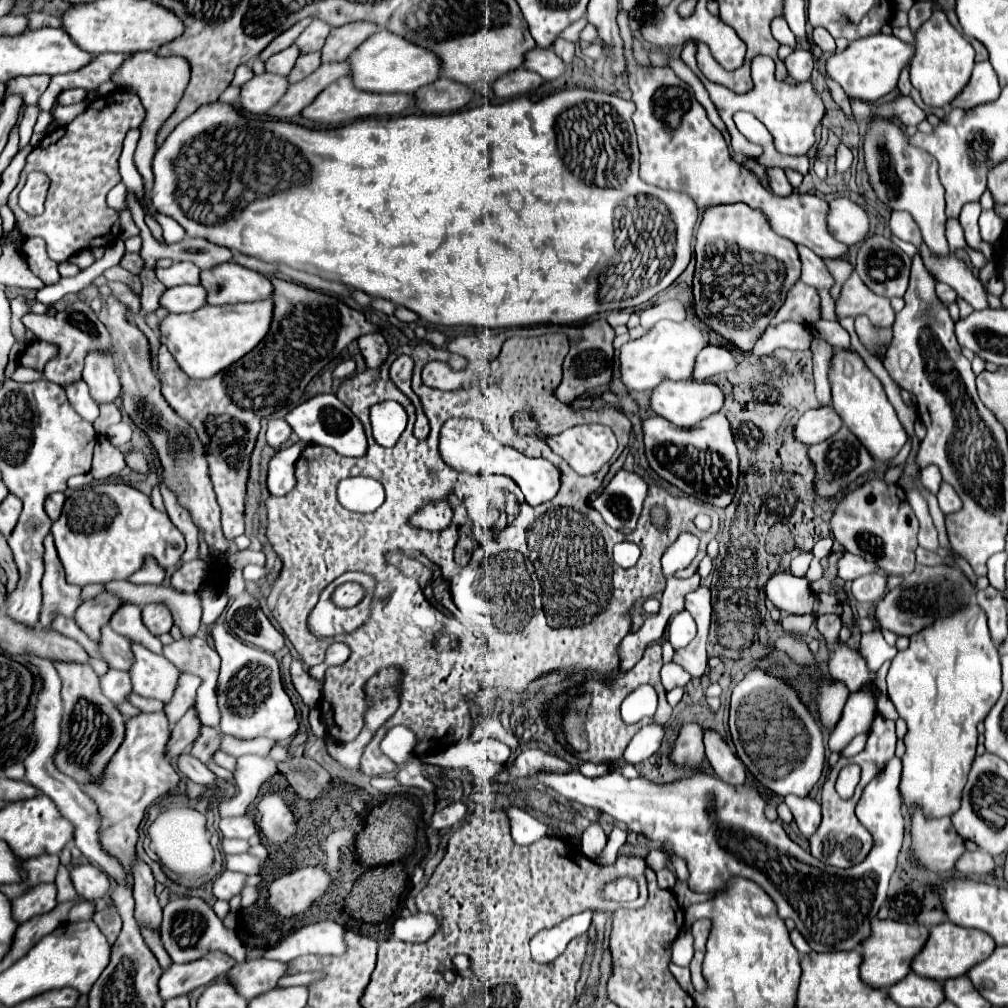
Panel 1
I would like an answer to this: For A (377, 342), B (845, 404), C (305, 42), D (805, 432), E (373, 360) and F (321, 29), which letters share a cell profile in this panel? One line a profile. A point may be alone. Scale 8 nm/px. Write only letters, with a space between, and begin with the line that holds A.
A E
B
C F
D

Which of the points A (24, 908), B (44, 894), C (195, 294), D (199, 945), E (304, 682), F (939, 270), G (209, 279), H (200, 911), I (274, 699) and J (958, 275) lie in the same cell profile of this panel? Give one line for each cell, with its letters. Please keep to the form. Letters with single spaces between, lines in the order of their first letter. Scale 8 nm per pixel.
A B
C
D H
E
F J
G
I

